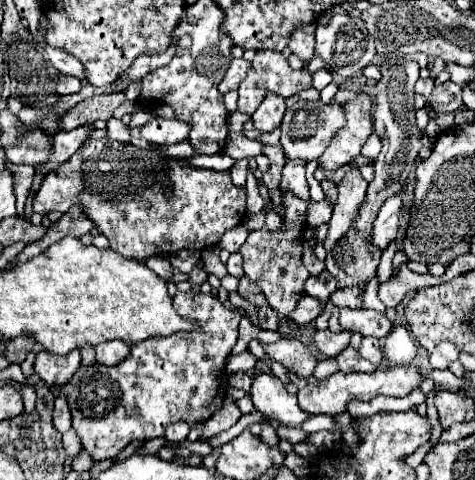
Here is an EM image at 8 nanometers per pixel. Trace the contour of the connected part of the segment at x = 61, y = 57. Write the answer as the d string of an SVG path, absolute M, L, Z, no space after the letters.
M48 44L44 47L44 49L45 53L47 53L47 57L49 57L49 61L51 61L51 64L59 72L75 76L77 79L85 81L85 71L83 71L83 65L78 59L73 57L73 55L65 53L62 49L51 47Z

